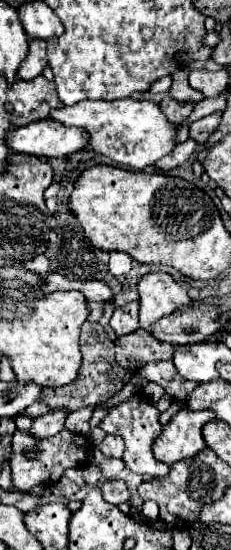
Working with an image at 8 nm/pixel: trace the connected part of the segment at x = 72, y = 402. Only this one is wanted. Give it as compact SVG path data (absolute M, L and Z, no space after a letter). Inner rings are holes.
M86 321L82 325L84 333L80 335L80 351L82 351L82 367L80 367L80 373L78 377L64 385L64 387L58 387L58 389L42 389L42 395L44 395L44 403L50 405L50 409L70 409L70 411L76 411L76 409L82 409L82 407L88 407L88 405L100 405L100 403L106 403L110 397L114 397L118 391L120 391L120 371L122 367L118 365L118 361L114 359L114 341L106 335L104 327L100 323L90 323ZM64 389L68 389L68 397L60 397L60 393L64 393Z

